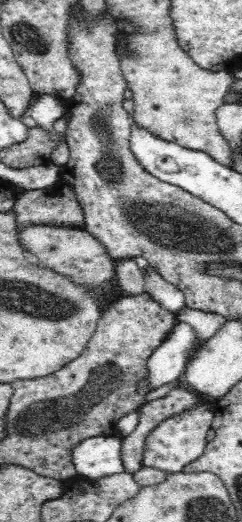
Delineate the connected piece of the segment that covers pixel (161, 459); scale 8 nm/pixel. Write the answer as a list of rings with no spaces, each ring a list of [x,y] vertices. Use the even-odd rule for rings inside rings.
[[[204,400],[196,408],[182,412],[178,416],[166,419],[162,424],[158,424],[146,438],[144,447],[144,467],[154,468],[164,471],[168,475],[180,473],[189,463],[196,461],[209,444],[207,441],[208,432],[213,424],[213,406],[211,401]]]

